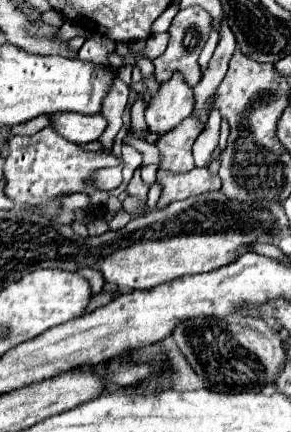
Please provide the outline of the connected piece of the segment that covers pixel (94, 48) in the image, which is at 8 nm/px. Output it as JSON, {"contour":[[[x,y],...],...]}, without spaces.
{"contour":[[[94,34],[90,40],[86,40],[78,52],[78,58],[80,60],[90,60],[90,62],[96,62],[96,64],[102,64],[102,66],[108,66],[108,60],[106,56],[114,52],[114,42],[110,38],[104,38],[100,34]]]}

